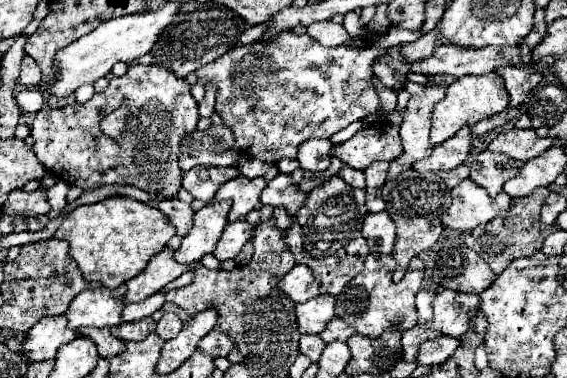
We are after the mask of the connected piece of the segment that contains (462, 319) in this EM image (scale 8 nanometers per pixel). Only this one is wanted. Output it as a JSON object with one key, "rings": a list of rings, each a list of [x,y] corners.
{"rings":[[[444,289],[438,293],[438,299],[434,299],[434,317],[432,317],[432,329],[442,331],[450,337],[462,337],[468,333],[468,311],[456,303],[456,297],[460,291]]]}

